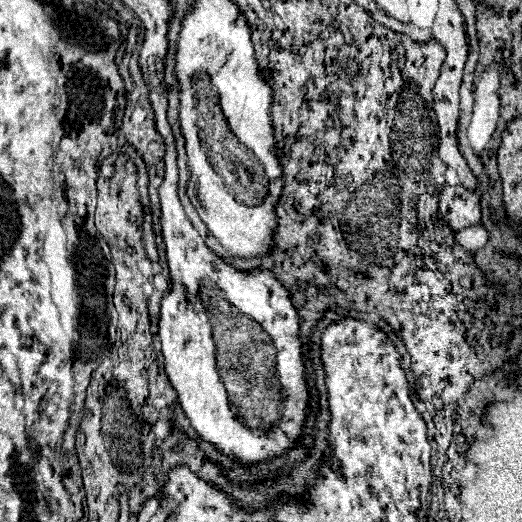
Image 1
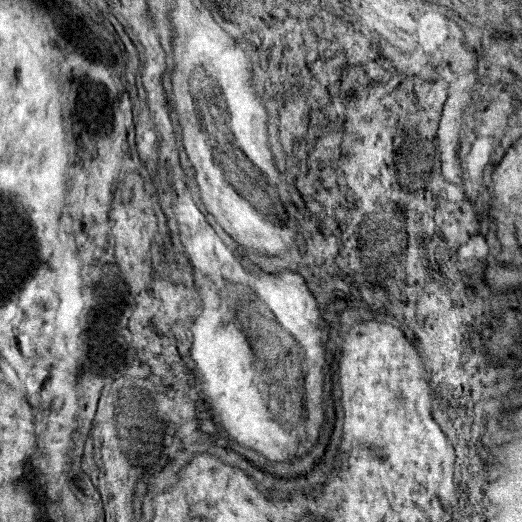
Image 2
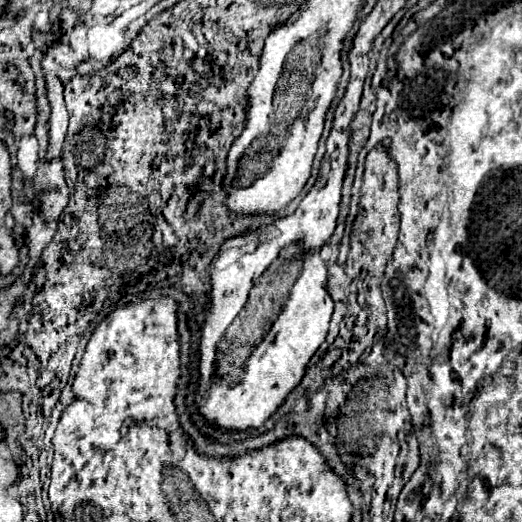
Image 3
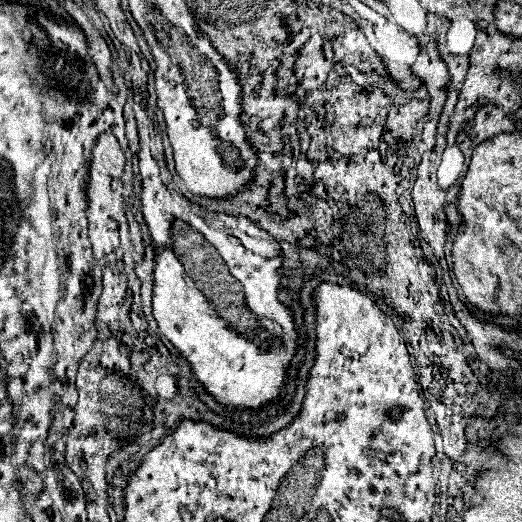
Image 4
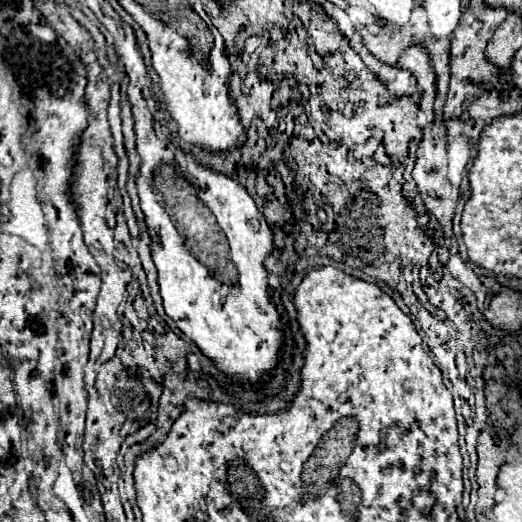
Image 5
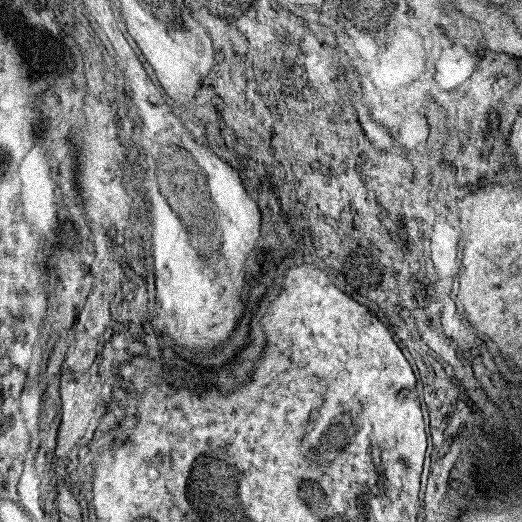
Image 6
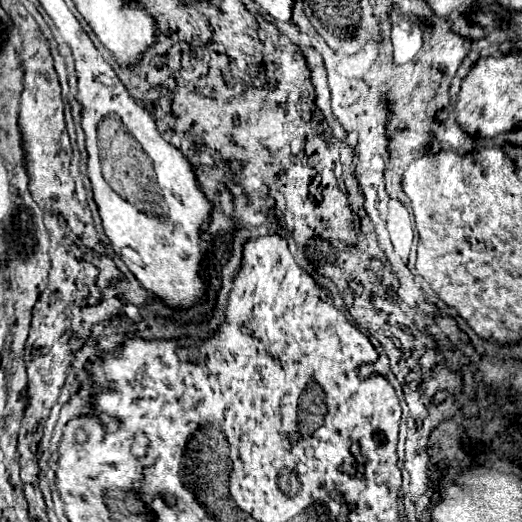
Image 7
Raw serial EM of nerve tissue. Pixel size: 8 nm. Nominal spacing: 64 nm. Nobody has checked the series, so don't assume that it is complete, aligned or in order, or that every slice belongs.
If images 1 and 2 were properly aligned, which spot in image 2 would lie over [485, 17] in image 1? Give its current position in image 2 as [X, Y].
[499, 40]

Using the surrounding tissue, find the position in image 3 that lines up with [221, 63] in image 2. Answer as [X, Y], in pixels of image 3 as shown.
[282, 48]

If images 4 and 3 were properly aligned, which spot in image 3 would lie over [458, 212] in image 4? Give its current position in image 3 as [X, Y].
[18, 212]

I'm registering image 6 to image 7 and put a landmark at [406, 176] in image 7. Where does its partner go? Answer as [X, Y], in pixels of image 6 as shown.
[453, 211]

